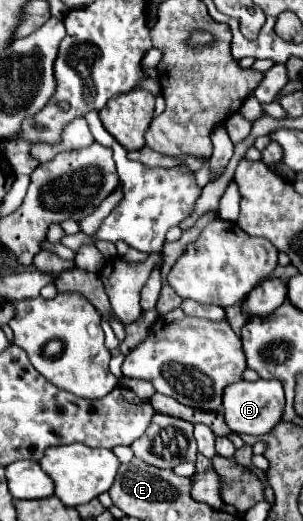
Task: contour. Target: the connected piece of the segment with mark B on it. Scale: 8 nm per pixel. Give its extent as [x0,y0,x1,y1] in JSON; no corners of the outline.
[224,380,284,436]

